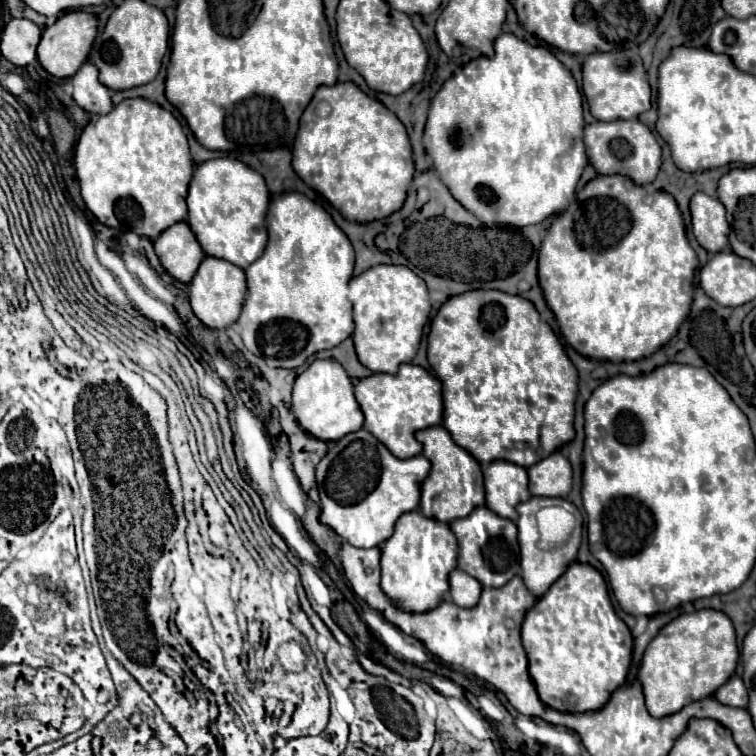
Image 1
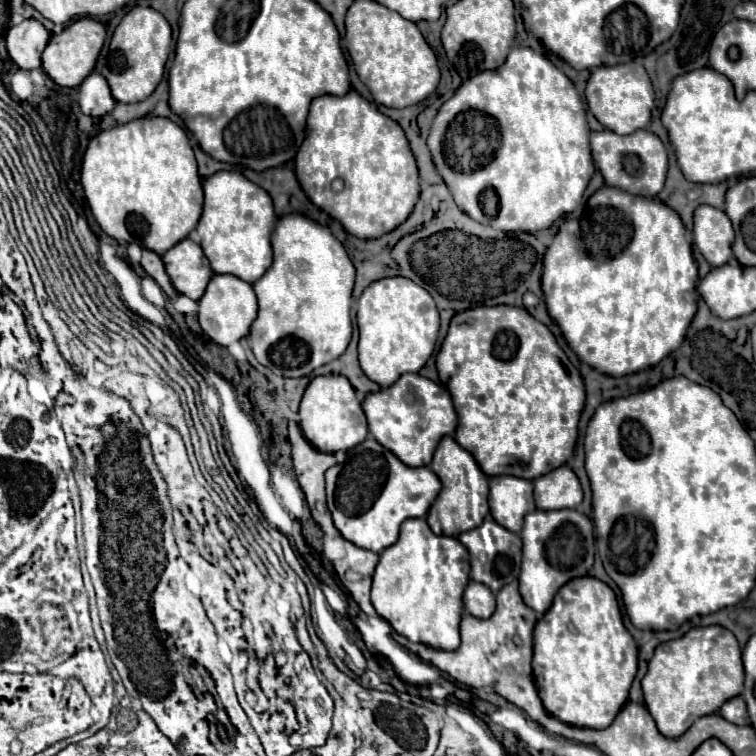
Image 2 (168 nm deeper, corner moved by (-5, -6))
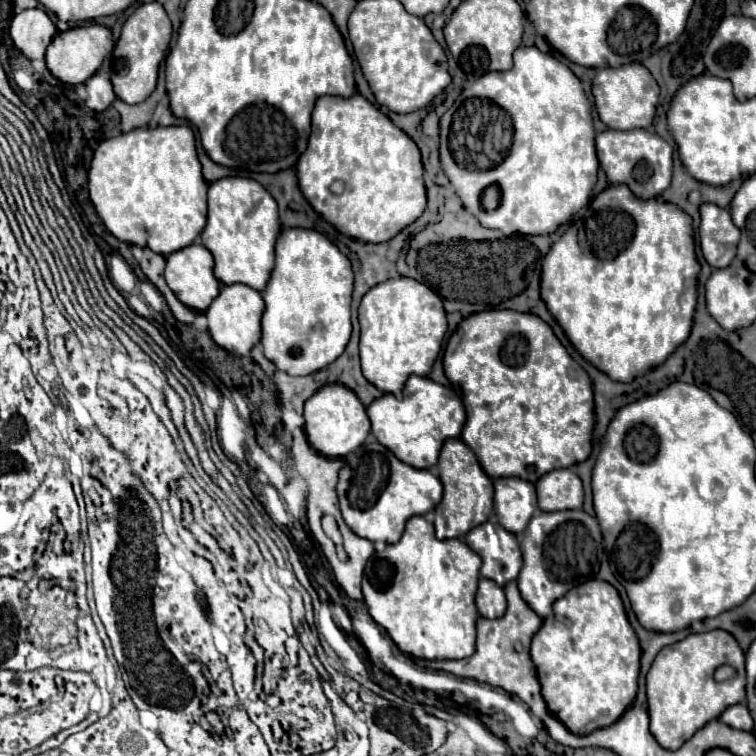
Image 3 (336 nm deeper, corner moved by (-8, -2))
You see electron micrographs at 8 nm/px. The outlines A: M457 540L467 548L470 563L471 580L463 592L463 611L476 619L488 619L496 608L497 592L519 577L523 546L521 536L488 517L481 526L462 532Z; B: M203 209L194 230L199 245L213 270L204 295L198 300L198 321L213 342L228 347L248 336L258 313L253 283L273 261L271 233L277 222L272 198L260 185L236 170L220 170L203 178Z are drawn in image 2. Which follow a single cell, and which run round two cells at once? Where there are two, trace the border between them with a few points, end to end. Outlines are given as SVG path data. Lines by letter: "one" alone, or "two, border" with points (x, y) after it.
A: two, border (471, 580), (474, 579), (483, 583), (494, 595)
B: two, border (213, 273), (232, 273), (252, 283)

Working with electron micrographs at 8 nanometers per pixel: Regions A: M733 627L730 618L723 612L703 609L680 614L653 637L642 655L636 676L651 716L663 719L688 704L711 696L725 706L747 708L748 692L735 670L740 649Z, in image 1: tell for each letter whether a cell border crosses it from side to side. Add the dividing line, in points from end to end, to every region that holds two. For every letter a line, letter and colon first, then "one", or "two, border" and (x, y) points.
A: two, border (736, 673), (723, 683), (714, 692), (714, 695)

